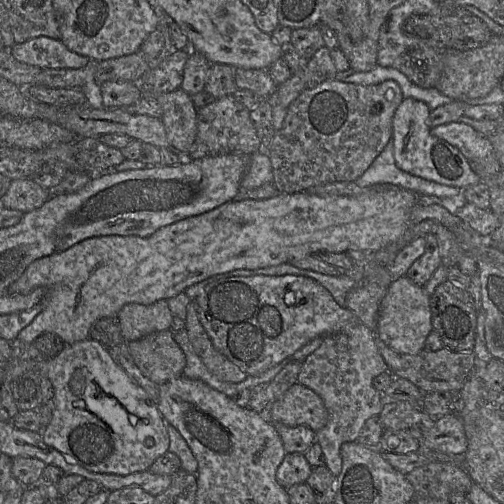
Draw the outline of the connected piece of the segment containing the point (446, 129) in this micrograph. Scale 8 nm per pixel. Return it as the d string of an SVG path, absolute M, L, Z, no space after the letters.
M456 121L439 125L431 133L458 148L469 161L470 166L489 173L499 171L499 163L491 142L472 126Z

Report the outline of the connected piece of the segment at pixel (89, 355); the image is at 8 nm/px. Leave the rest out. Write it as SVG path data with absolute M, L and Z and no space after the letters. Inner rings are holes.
M86 339L66 347L54 358L43 364L38 364L40 375L45 375L51 381L54 389L53 415L50 423L41 431L46 445L52 447L74 459L86 470L101 473L126 476L148 470L154 461L169 449L170 438L167 431L169 424L158 410L158 404L153 401L146 391L136 384L127 372L117 364L100 342ZM89 375L88 390L85 392L85 378ZM69 385L77 391L85 392L84 398L72 401L72 392ZM147 438L155 442L153 446L146 446Z

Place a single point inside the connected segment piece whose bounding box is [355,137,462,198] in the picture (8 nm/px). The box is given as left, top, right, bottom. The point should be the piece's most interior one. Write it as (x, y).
(383, 170)

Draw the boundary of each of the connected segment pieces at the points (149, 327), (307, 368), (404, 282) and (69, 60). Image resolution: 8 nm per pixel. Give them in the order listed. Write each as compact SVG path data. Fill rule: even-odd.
M164 299L149 305L126 304L117 315L125 342L139 340L154 332L170 330L172 317L167 300Z
M361 322L341 332L324 336L321 345L302 363L298 383L317 393L328 411L328 422L316 432L316 441L325 456L325 465L336 478L342 470L342 445L357 442L366 421L379 417L382 412L386 400L374 388L373 380L386 371L387 365L375 343L375 331Z
M407 275L394 280L380 303L377 333L391 349L401 354L416 355L424 349L425 341L433 330L430 295Z
M38 36L10 48L12 56L23 63L44 68L84 67L91 59L69 50L61 39Z

